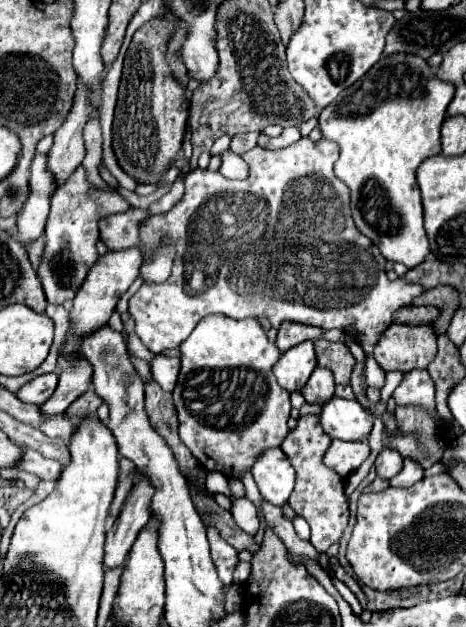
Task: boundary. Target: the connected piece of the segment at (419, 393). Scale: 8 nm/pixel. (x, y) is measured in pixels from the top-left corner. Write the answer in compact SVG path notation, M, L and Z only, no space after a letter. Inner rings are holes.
M411 370L403 376L401 384L395 388L393 398L397 404L413 404L413 406L423 406L429 410L437 422L443 424L443 420L435 412L435 384L429 376L427 370Z

